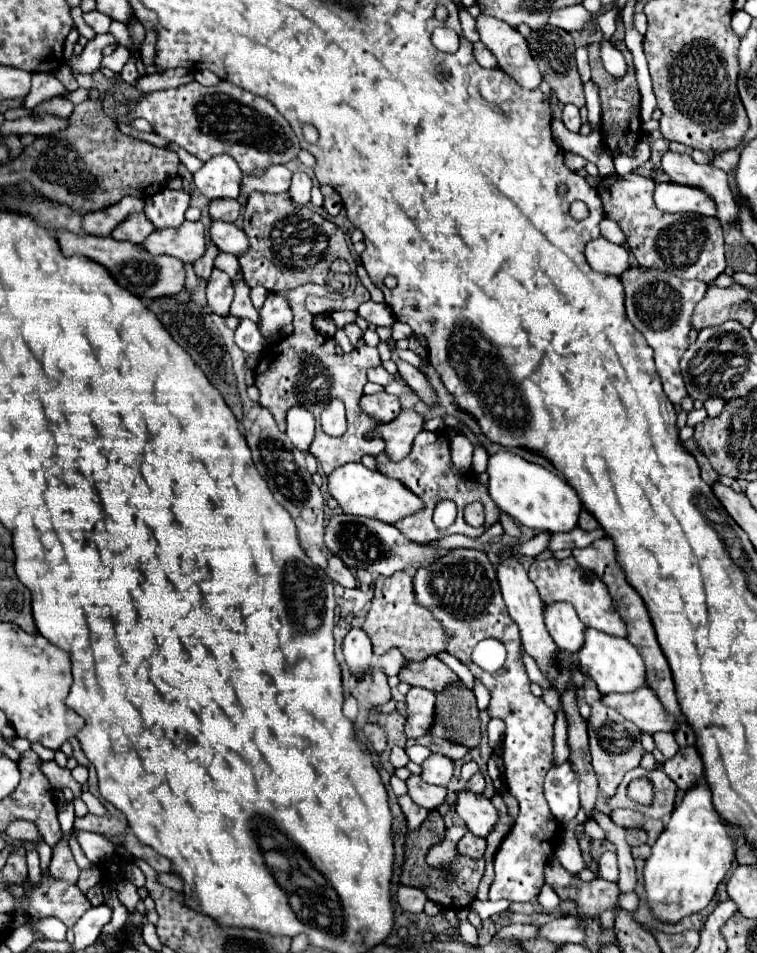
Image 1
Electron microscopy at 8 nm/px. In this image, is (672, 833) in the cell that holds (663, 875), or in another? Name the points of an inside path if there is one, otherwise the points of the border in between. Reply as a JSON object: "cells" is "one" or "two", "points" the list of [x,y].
{"cells":"one","points":[[665,870]]}

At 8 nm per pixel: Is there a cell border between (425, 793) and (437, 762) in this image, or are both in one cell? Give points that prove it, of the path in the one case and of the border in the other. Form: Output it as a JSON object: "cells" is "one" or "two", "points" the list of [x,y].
{"cells":"two","points":[[420,776],[425,782],[428,782],[429,784],[447,787]]}

